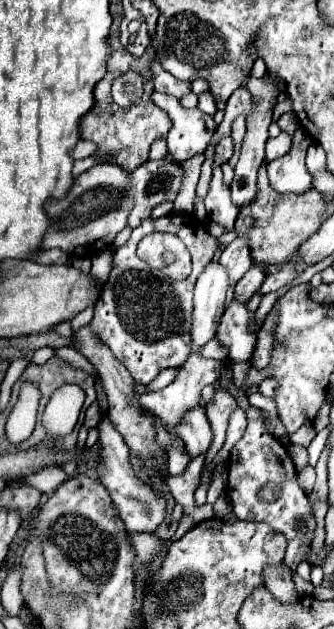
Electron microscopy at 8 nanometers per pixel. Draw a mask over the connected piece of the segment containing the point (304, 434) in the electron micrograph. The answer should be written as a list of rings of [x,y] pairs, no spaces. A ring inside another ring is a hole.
[[[307,424],[307,426],[301,426],[297,432],[293,432],[291,436],[289,436],[289,440],[291,440],[291,444],[299,444],[299,446],[309,446],[311,444],[311,440],[315,438],[315,430],[313,430],[313,426],[311,424]]]

